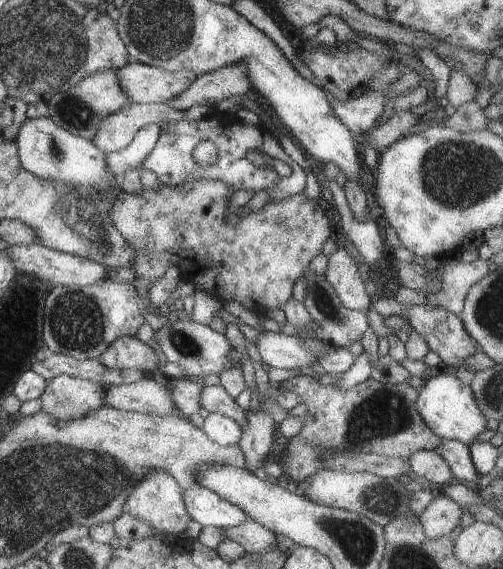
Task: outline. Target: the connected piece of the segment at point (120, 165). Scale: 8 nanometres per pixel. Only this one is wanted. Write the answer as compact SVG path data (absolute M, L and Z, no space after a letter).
M148 124L141 127L126 147L115 152L102 152L105 155L107 168L121 177L127 169L138 168L139 163L150 153L159 136L160 126Z

